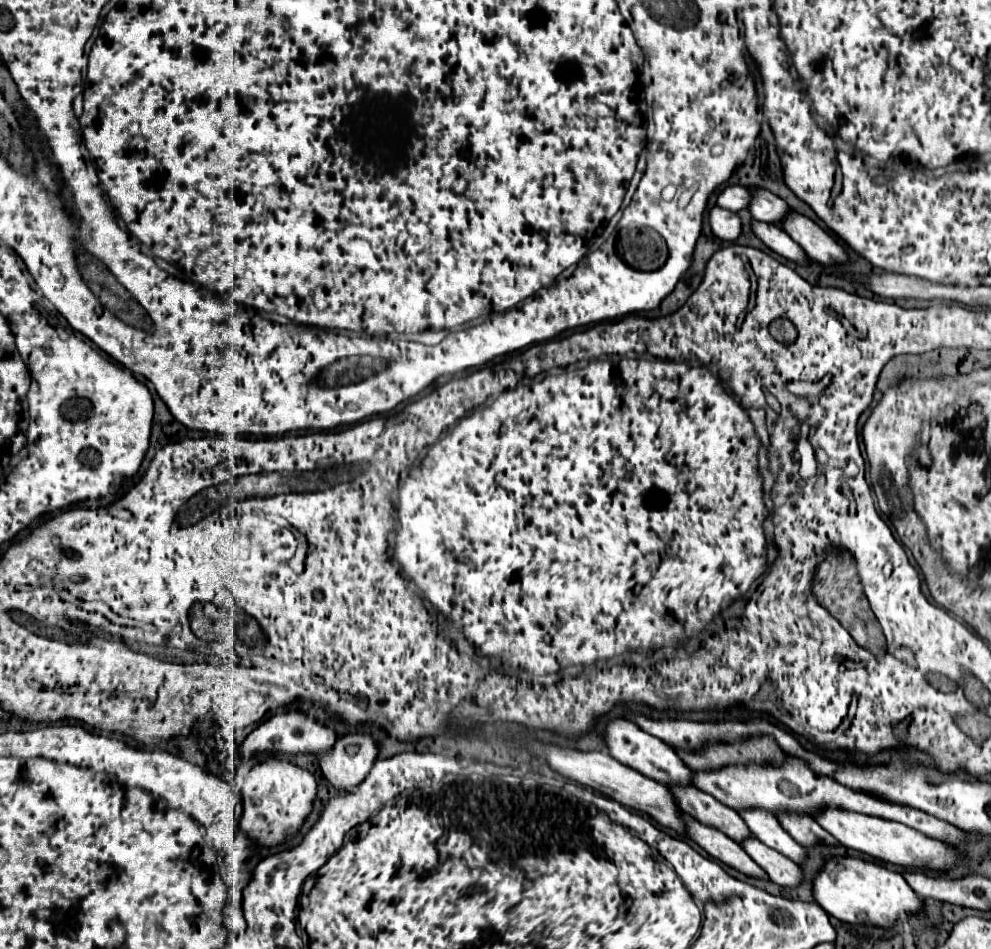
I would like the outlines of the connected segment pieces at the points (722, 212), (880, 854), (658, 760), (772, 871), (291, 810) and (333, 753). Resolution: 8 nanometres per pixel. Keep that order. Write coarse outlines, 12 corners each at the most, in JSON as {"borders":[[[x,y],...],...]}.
{"borders":[[[713,207],[709,223],[725,241],[741,235],[741,219],[733,211]],[[823,807],[841,845],[901,867],[951,869],[957,855],[897,821]],[[627,719],[603,731],[607,753],[659,783],[691,783],[665,741]],[[749,835],[741,847],[781,887],[801,883],[797,863]],[[269,755],[243,779],[241,829],[261,845],[293,837],[317,781]],[[347,733],[317,757],[335,789],[361,783],[379,755],[369,733]]]}

